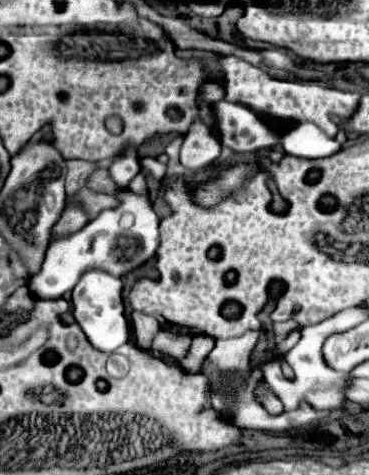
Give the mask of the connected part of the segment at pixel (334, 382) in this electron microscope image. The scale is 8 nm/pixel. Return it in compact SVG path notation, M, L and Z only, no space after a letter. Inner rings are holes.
M324 322L314 324L314 326L306 326L306 328L302 328L300 342L292 350L258 366L264 382L268 382L268 386L274 390L274 394L282 400L284 410L294 410L300 400L310 402L312 408L316 408L316 410L334 410L334 408L340 408L342 402L346 400L342 394L342 386L350 374L334 374L332 368L328 368L322 358L322 344L328 336L330 336L330 330L326 328ZM282 362L286 362L294 370L294 374L296 374L294 380L284 378Z

